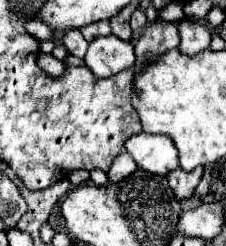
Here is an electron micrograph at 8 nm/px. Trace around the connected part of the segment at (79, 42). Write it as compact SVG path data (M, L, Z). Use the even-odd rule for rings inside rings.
M68 30L68 32L64 34L64 46L66 46L66 50L68 50L70 54L80 56L80 58L84 58L84 54L86 54L86 50L88 50L88 42L86 42L84 36L80 34L80 30Z

